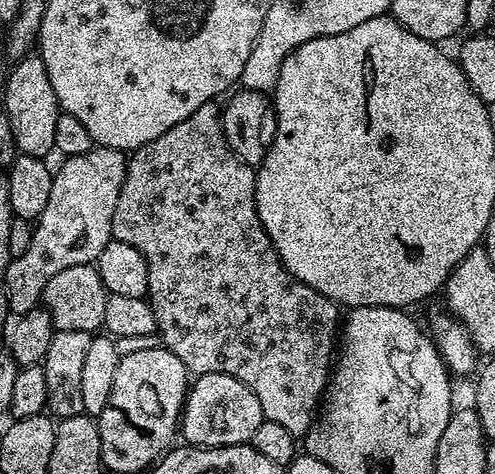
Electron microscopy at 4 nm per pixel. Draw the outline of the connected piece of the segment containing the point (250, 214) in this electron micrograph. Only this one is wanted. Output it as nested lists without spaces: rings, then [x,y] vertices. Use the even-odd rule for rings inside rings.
[[[206,102],[201,104],[201,108],[197,108],[197,112],[193,112],[193,116],[185,116],[181,124],[173,124],[169,132],[157,136],[157,140],[145,144],[130,155],[127,175],[121,184],[121,196],[113,212],[111,233],[114,241],[133,244],[133,248],[137,248],[141,256],[145,256],[149,268],[147,298],[155,313],[155,328],[158,337],[163,337],[161,342],[165,349],[173,352],[173,356],[177,356],[177,360],[181,360],[181,364],[185,364],[185,368],[192,375],[228,374],[241,380],[241,384],[248,386],[253,396],[257,396],[264,419],[273,424],[281,424],[281,428],[286,428],[294,438],[299,440],[309,432],[327,389],[329,371],[333,366],[333,355],[337,350],[337,331],[341,326],[341,310],[336,303],[321,296],[321,292],[309,288],[309,284],[301,284],[283,267],[283,261],[277,256],[255,207],[255,176],[256,171],[246,166],[231,151],[231,145],[227,143],[227,138],[223,135],[223,115],[220,107],[215,102]]]

